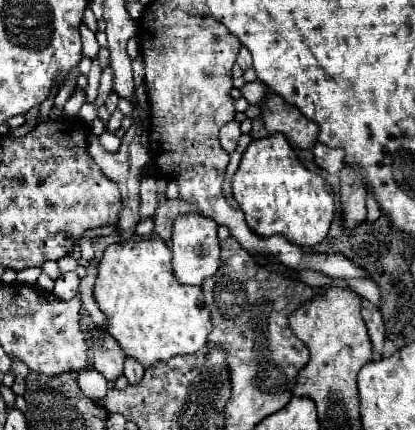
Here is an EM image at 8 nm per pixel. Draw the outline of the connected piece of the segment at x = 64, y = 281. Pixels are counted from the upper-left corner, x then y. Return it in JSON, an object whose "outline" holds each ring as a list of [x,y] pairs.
{"outline":[[[71,271],[71,273],[61,273],[57,279],[55,279],[55,289],[53,289],[53,293],[57,293],[57,297],[59,299],[63,299],[63,297],[73,297],[73,295],[77,295],[77,289],[79,289],[79,275],[75,273],[75,271]]]}

